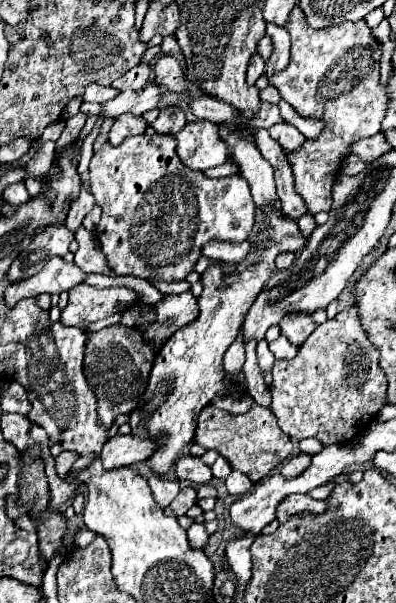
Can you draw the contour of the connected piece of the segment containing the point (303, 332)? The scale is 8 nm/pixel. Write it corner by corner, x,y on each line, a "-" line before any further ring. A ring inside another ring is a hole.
289,313
279,323
281,333
293,341
295,345
303,345
303,341
317,329
317,323
313,321
311,313

